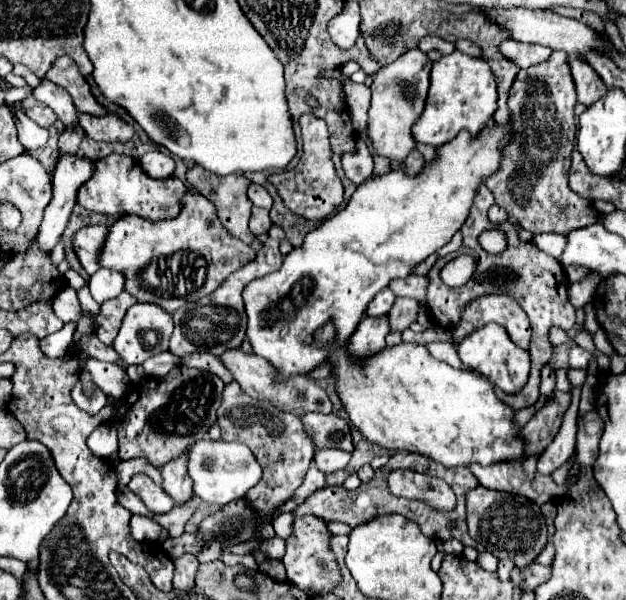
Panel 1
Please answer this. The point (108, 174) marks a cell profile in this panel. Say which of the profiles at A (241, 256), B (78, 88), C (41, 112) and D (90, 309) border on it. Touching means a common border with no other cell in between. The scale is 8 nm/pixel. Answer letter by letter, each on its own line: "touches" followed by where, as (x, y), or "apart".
A: touches (156, 220)
B: apart
C: apart
D: apart

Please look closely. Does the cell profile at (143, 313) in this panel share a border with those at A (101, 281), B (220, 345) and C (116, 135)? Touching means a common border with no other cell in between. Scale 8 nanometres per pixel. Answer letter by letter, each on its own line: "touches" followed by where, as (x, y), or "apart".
A: apart
B: touches (171, 332)
C: apart

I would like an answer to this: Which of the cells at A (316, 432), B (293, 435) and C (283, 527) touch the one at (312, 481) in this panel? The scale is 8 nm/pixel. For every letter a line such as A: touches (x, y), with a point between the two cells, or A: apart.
A: apart
B: touches (294, 489)
C: touches (285, 512)

